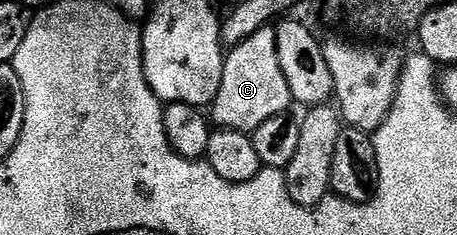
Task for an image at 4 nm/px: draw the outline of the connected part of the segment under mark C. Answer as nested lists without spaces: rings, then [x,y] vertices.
[[[275,26],[260,27],[258,33],[246,37],[246,41],[225,54],[222,89],[218,89],[218,97],[212,102],[211,122],[225,131],[251,133],[258,129],[258,125],[262,125],[262,121],[283,115],[292,106],[290,85],[286,85],[282,64],[278,62]]]

